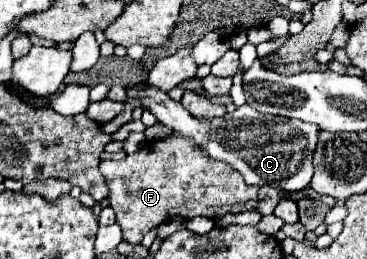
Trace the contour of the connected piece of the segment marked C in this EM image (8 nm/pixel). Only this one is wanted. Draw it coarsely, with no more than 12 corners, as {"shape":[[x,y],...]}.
{"shape":[[127,93],[247,185],[309,187],[319,127],[249,105],[215,119]]}

